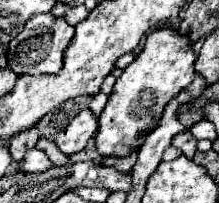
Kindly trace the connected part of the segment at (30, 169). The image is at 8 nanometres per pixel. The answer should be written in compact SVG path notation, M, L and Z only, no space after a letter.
M40 149L26 151L22 163L18 163L18 171L22 171L22 173L40 173L40 171L46 171L50 167L52 167L50 159Z

